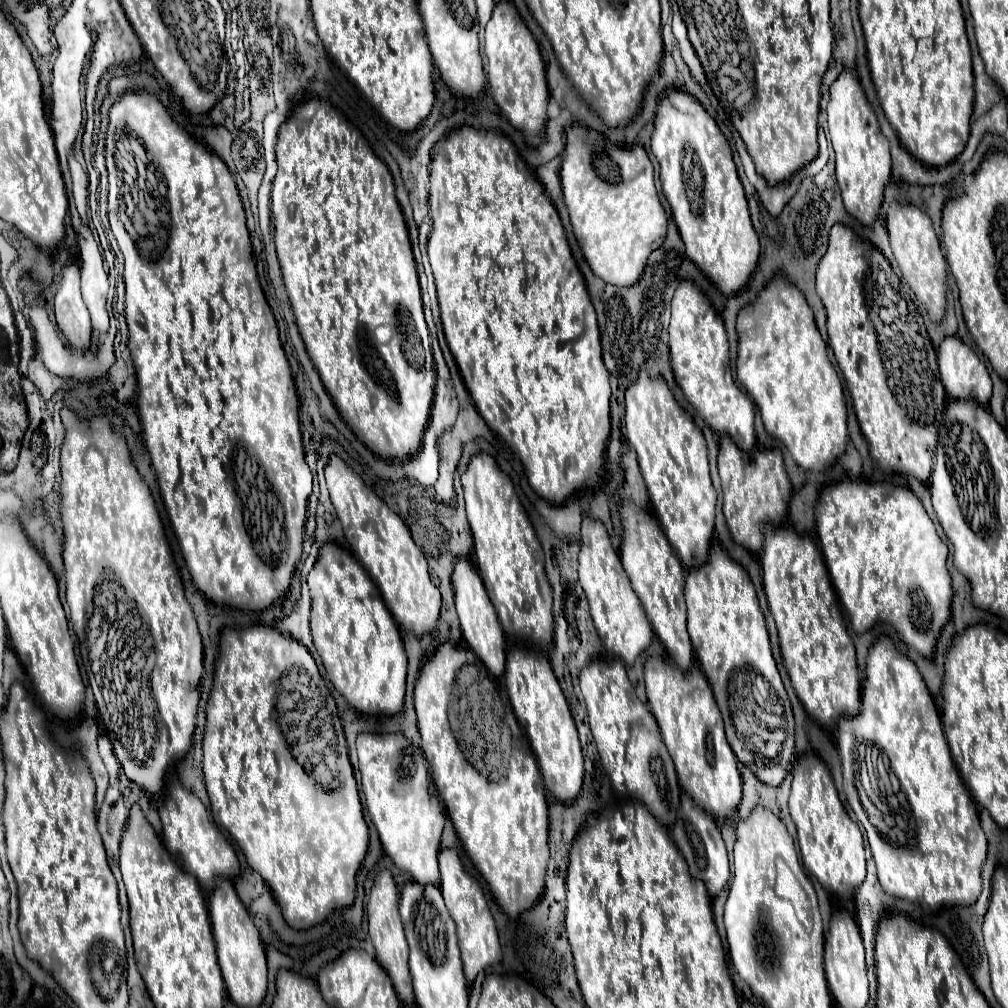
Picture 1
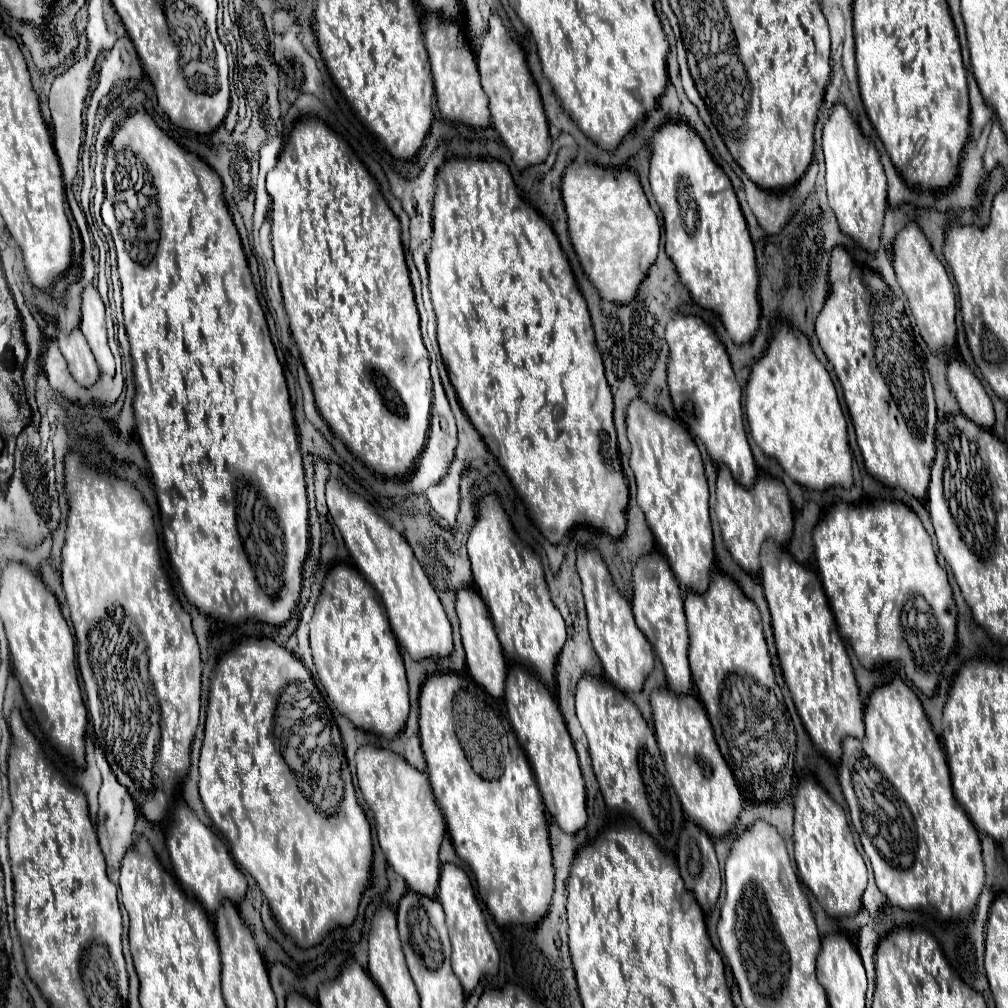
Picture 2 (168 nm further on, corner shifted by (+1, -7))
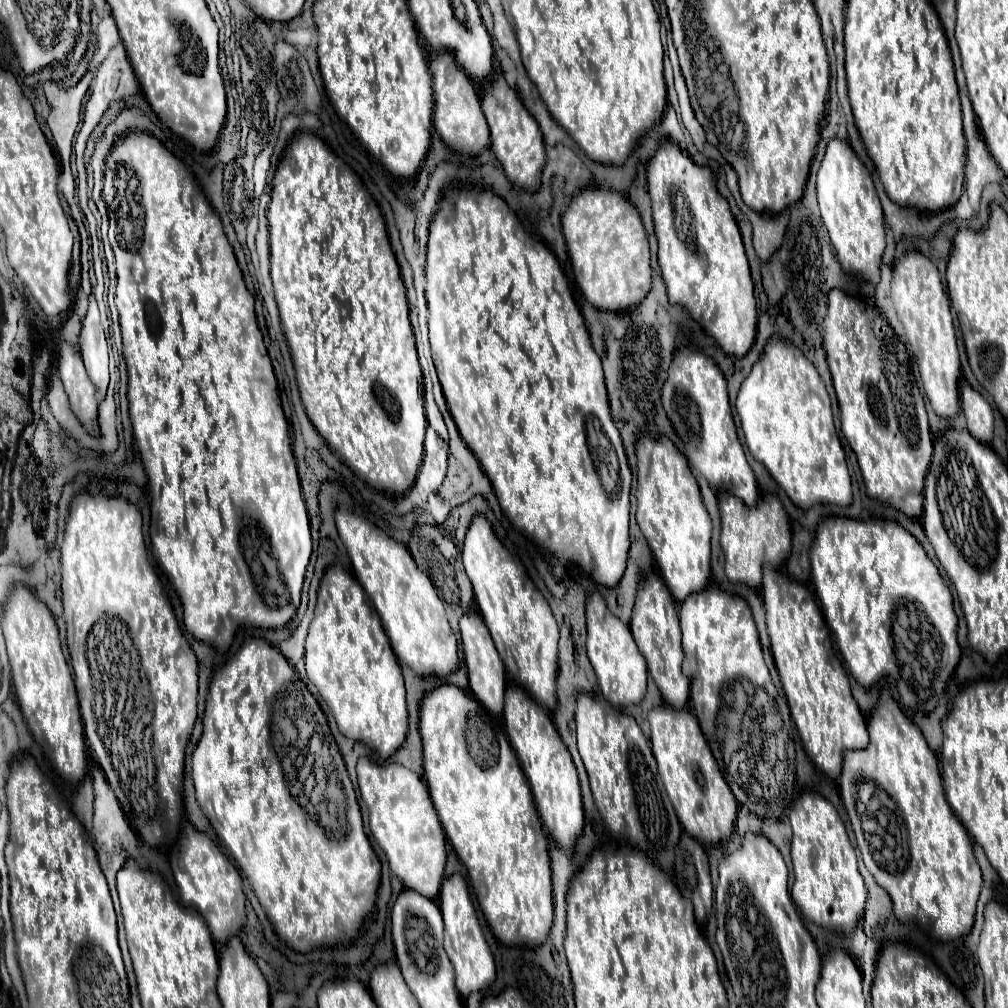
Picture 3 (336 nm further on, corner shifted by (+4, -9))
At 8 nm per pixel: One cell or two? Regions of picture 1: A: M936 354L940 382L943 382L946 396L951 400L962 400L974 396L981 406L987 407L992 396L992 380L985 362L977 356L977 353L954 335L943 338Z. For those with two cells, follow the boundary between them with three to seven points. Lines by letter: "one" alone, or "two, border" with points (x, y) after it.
A: one

